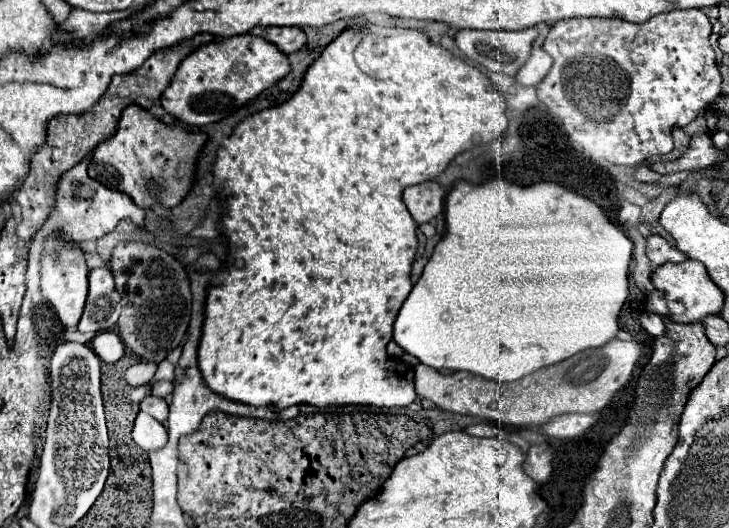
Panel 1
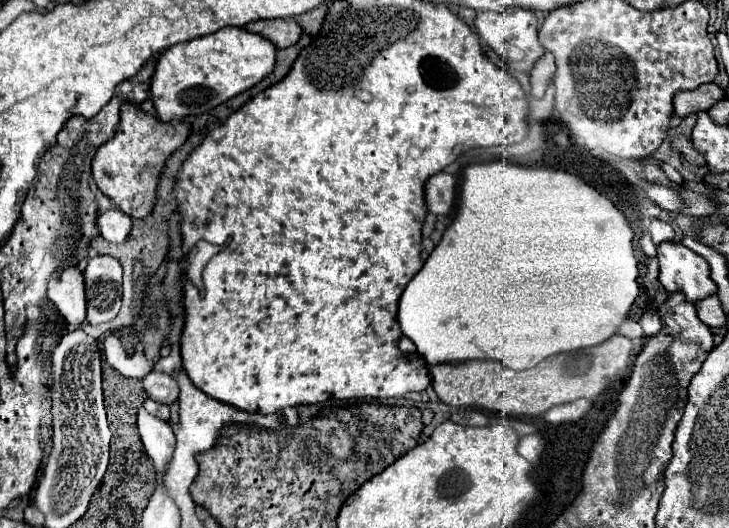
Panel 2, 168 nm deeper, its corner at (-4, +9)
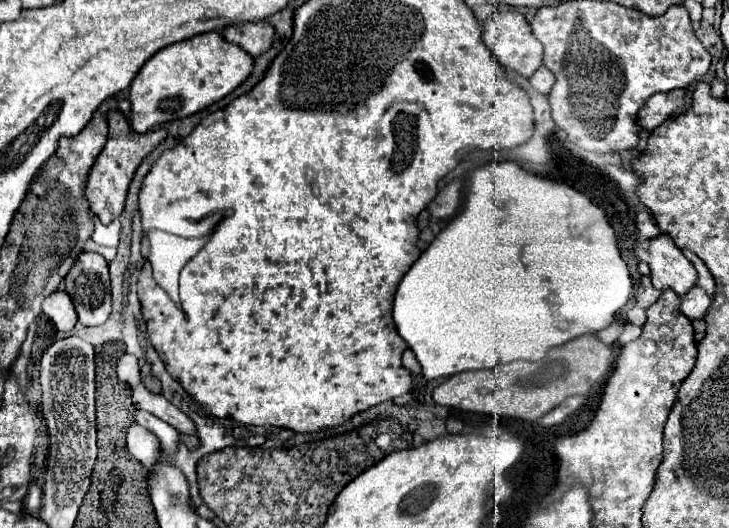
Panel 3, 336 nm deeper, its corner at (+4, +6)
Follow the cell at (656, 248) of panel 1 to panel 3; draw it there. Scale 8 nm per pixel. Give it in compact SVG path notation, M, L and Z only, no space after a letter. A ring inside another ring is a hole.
M646 210L638 212L638 216L636 216L636 226L638 226L638 232L640 232L642 238L656 238L656 236L660 234L660 228L656 226L652 214L646 212Z

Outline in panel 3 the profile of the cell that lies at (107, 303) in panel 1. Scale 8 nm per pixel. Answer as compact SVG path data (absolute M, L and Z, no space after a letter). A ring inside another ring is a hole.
M82 252L64 282L84 326L98 326L108 320L112 306L110 274L100 254Z

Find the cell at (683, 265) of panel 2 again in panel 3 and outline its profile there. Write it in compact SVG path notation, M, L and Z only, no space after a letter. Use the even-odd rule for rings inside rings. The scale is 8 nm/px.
M668 234L640 242L636 246L636 256L650 266L650 280L656 290L670 288L678 296L684 296L696 286L698 276L694 266L684 258Z

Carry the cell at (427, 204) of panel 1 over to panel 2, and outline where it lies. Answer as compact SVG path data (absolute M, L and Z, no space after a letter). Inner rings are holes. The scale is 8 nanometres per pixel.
M438 173L426 183L426 205L434 215L448 215L456 197L456 177Z

